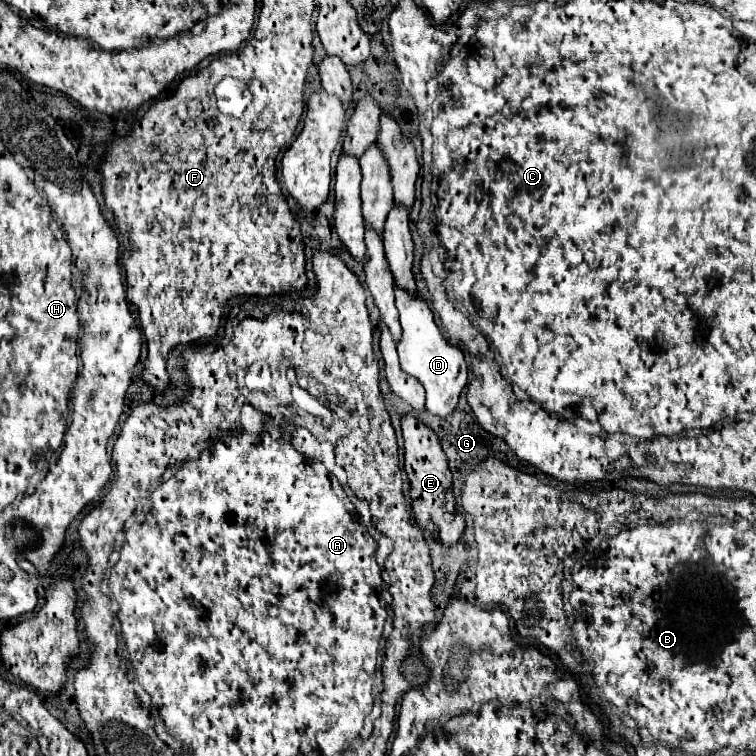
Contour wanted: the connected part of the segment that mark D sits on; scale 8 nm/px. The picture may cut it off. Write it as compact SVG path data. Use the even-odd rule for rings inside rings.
M394 283L394 295L396 295L396 307L400 311L400 325L402 325L402 337L398 343L400 365L408 375L416 377L424 385L426 409L434 415L446 417L458 405L458 397L460 397L462 389L466 387L468 367L466 367L464 353L460 347L452 345L440 333L428 303L420 295L416 295L416 299L412 299L412 295L404 295L404 291L400 291L400 287L396 287L396 283Z

